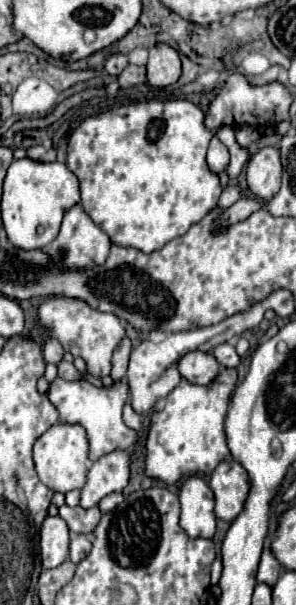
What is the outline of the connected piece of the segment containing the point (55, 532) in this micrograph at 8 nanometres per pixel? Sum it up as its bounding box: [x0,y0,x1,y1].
[40,516,68,568]

